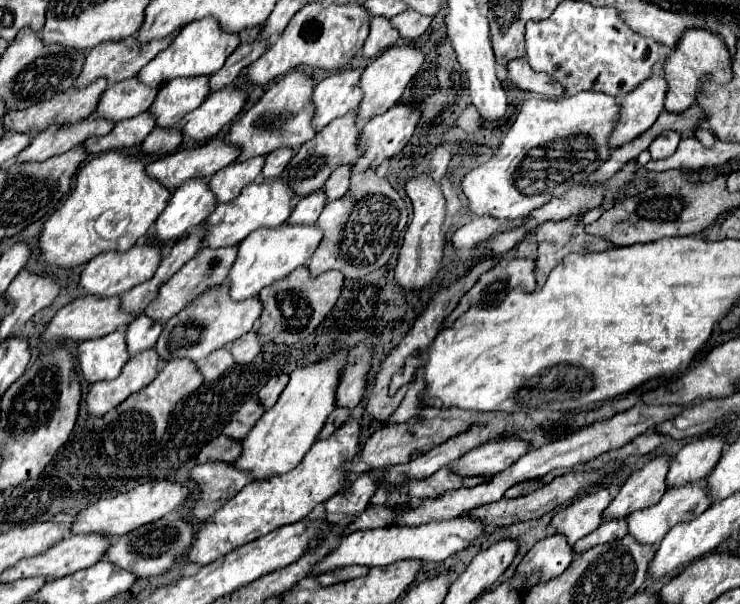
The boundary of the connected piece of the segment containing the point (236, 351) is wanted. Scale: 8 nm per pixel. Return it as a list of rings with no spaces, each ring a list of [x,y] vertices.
[[[250,331],[250,333],[242,335],[240,339],[236,339],[234,343],[230,343],[230,353],[234,355],[236,363],[250,363],[258,355],[260,347],[262,347],[262,343],[260,343],[256,331]]]

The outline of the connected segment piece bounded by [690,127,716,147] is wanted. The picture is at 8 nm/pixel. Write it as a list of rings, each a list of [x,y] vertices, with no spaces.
[[[696,127],[690,135],[692,135],[692,137],[696,137],[696,139],[698,139],[702,145],[706,145],[706,147],[714,145],[714,141],[716,141],[716,137],[714,137],[708,129],[704,129],[704,127]]]

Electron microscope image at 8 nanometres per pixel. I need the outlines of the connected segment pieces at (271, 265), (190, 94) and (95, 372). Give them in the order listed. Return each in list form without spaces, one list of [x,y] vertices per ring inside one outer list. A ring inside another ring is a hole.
[[[284,223],[280,227],[264,227],[260,231],[252,231],[244,243],[240,243],[238,259],[230,269],[230,295],[234,301],[242,301],[258,295],[266,285],[286,277],[300,265],[306,265],[322,241],[322,231],[316,225],[290,225]]]
[[[200,75],[200,79],[172,79],[164,87],[150,111],[156,117],[156,125],[160,127],[176,127],[188,111],[200,107],[200,103],[210,95],[208,75]]]
[[[124,329],[90,339],[78,347],[78,365],[88,383],[116,379],[128,361]]]

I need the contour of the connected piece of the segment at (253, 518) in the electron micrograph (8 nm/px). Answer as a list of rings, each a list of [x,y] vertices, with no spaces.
[[[350,419],[332,437],[318,439],[314,447],[304,455],[302,463],[292,471],[264,481],[248,483],[234,499],[230,499],[224,507],[220,507],[216,515],[202,521],[202,527],[194,537],[194,543],[186,553],[186,561],[198,565],[212,563],[218,557],[226,555],[228,551],[234,551],[236,547],[242,547],[244,543],[250,543],[252,539],[258,539],[268,531],[304,519],[318,503],[324,503],[326,499],[330,499],[332,495],[336,495],[346,487],[348,477],[342,471],[342,465],[350,461],[354,455],[358,455],[360,451],[358,443],[360,443],[360,425]]]

